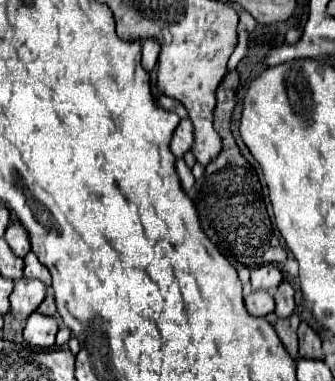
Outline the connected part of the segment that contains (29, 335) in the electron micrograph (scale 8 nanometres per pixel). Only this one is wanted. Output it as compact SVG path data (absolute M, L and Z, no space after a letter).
M35 311L27 319L27 327L25 327L23 335L29 345L51 347L55 343L55 335L57 335L57 321L53 317L47 317L47 315L41 315Z

